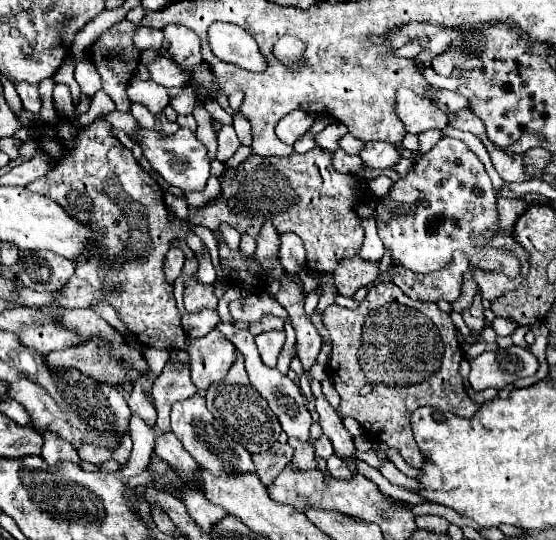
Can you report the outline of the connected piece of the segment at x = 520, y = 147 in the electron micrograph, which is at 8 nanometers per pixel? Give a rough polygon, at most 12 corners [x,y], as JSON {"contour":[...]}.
{"contour":[[523,134],[507,154],[523,154],[539,146],[537,134]]}

